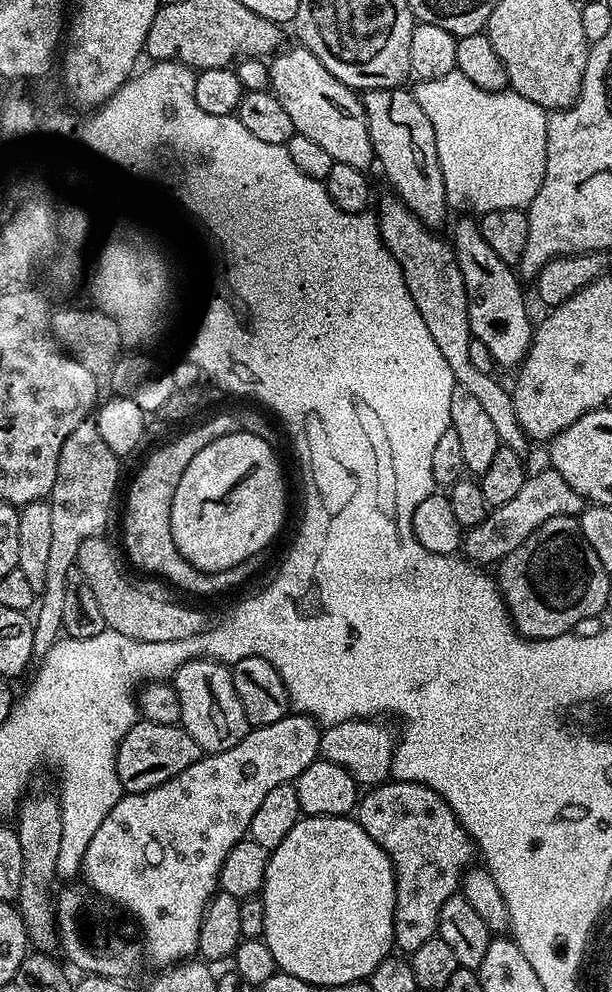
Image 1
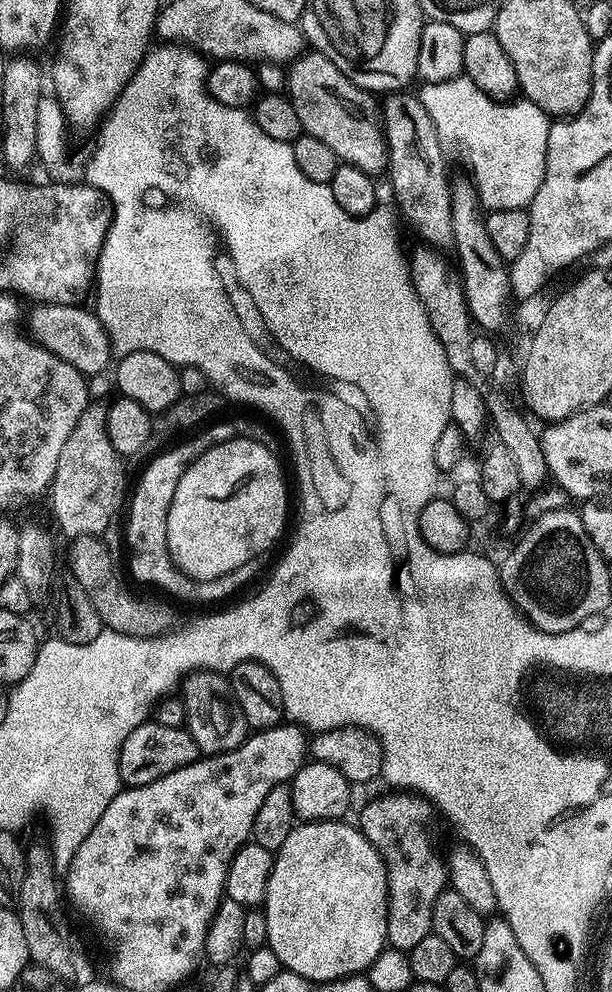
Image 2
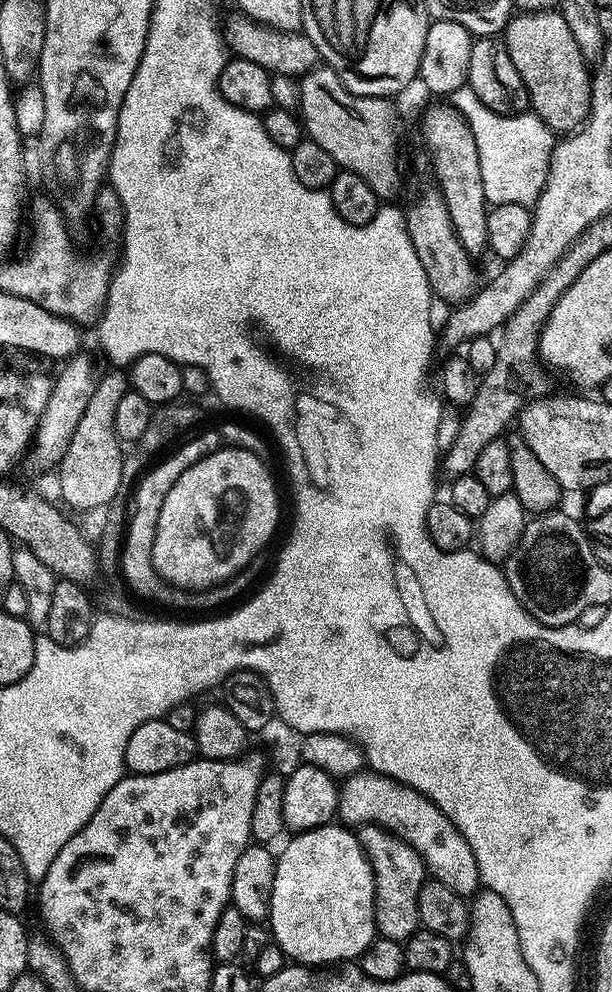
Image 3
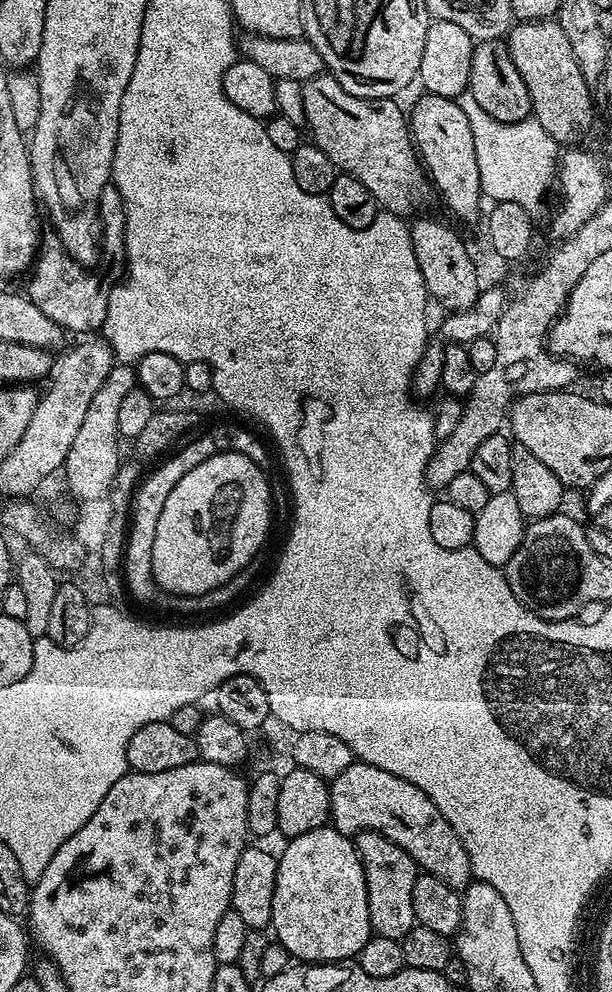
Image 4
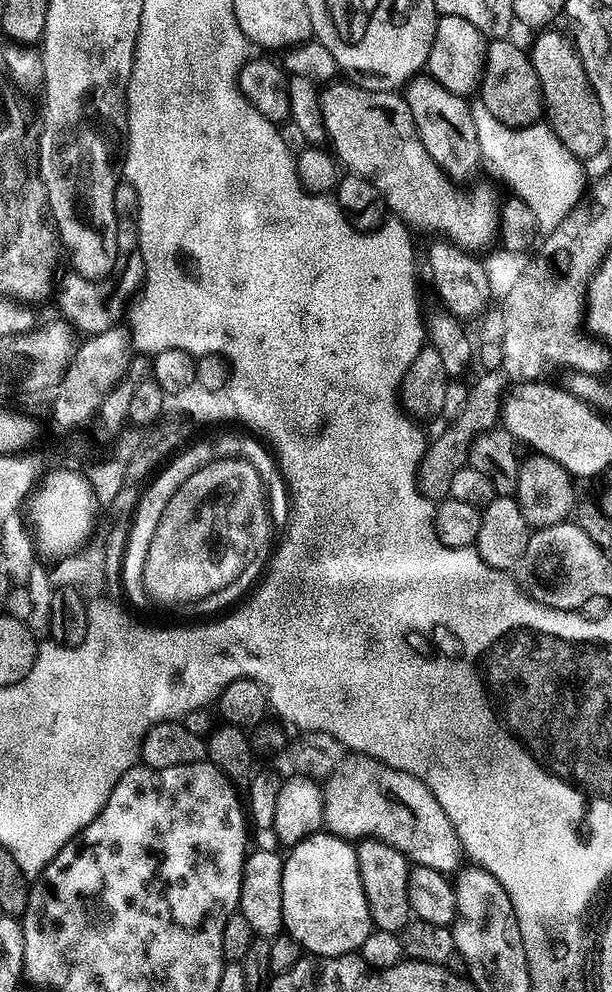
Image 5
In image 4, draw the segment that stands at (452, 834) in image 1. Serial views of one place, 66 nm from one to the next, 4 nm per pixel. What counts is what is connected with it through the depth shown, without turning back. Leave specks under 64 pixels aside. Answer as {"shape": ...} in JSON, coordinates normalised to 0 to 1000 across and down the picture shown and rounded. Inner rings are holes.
{"shape":[[[583,839],[578,843],[582,859],[588,862],[588,871],[595,874],[598,885],[598,903],[605,917],[608,939],[624,946],[644,946],[658,949],[663,942],[678,935],[676,889],[683,882],[683,872],[637,845],[616,839]]]}

